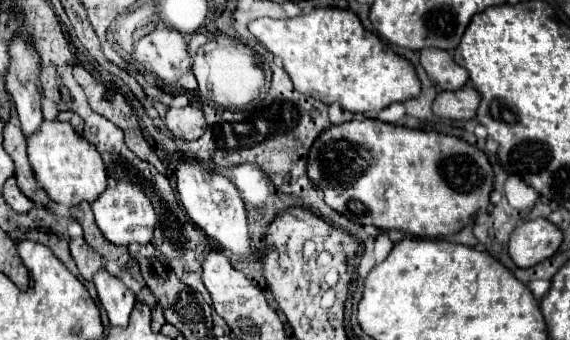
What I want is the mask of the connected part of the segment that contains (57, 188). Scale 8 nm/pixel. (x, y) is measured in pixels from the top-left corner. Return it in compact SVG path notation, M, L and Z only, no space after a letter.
M44 120L40 128L32 136L28 136L28 160L48 196L68 208L76 206L82 200L96 200L96 196L100 196L100 192L104 192L106 188L108 174L100 152L92 148L88 140L78 136L68 122Z

